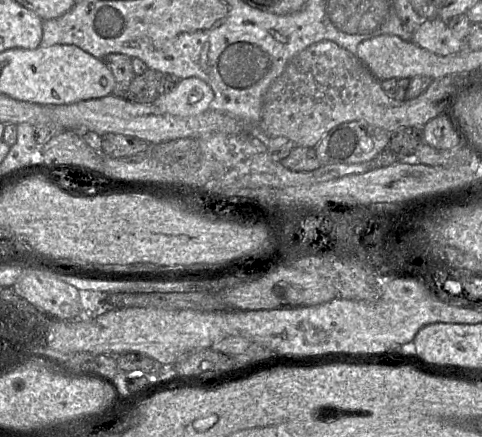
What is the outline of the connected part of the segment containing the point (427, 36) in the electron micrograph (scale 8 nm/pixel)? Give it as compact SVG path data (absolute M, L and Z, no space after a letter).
M438 17L423 19L414 32L412 42L441 56L456 54L466 46L465 40L456 38L446 21Z

